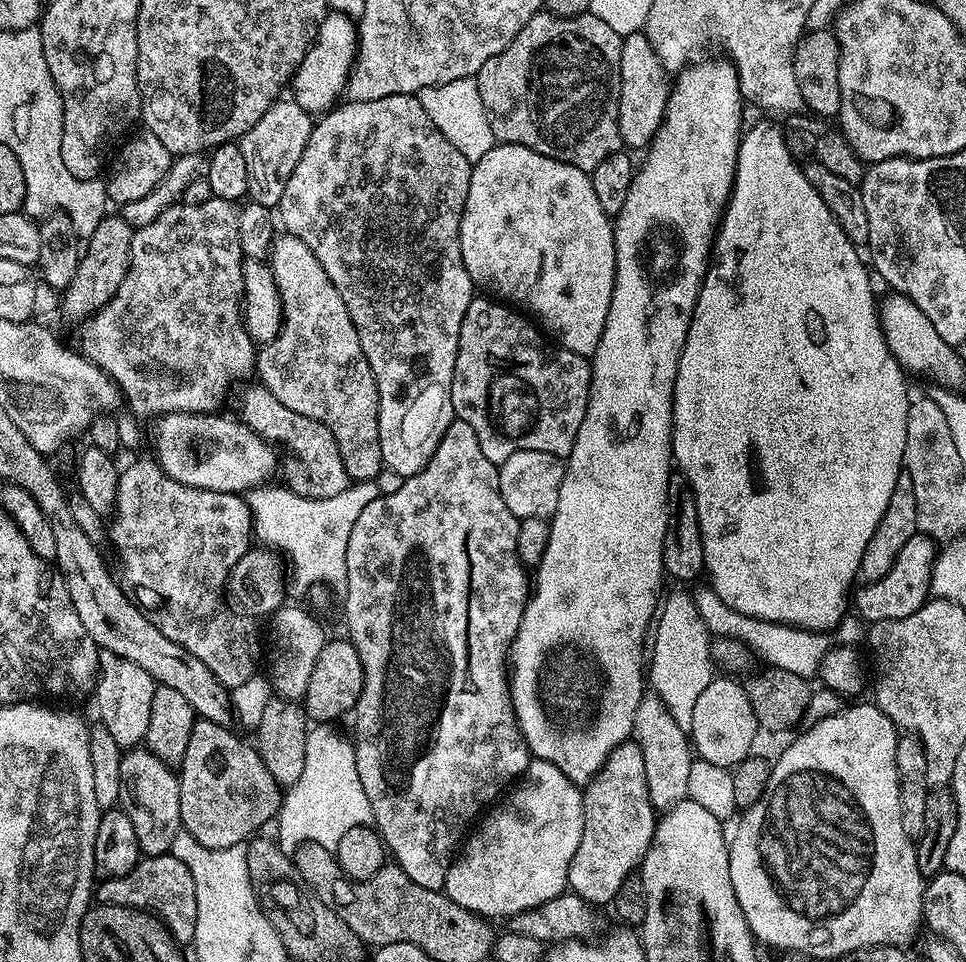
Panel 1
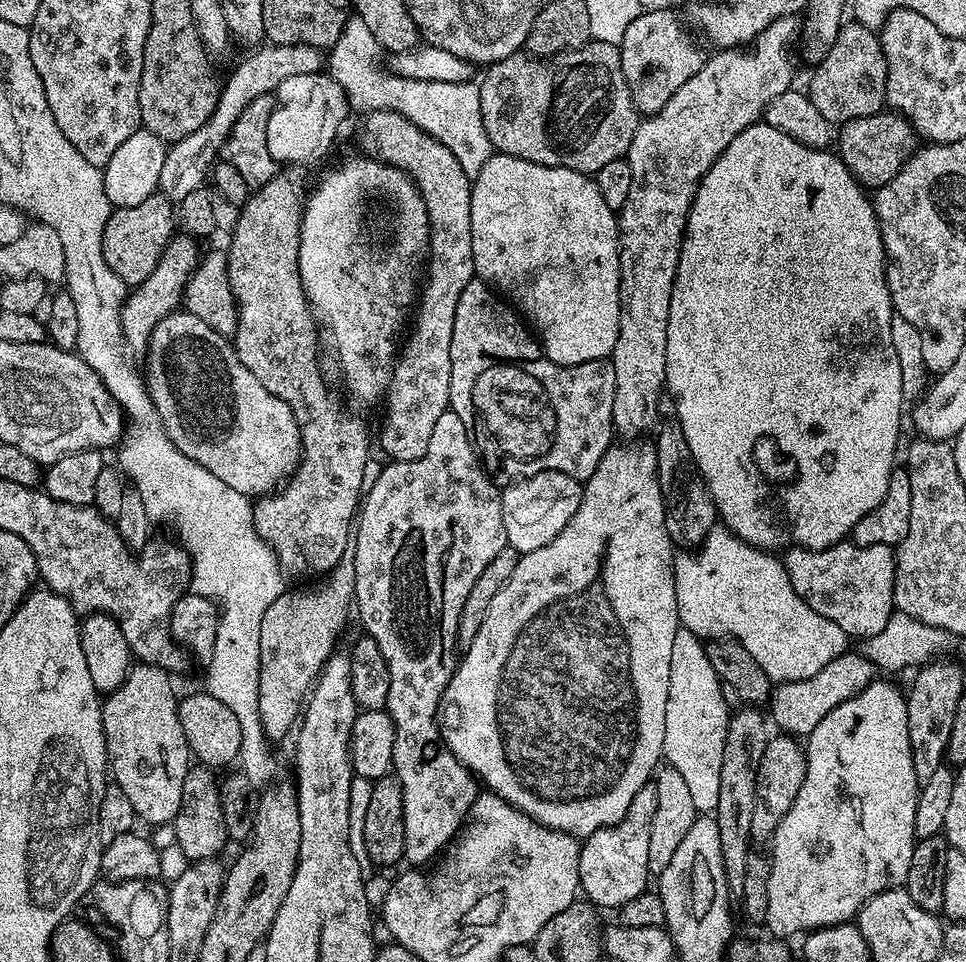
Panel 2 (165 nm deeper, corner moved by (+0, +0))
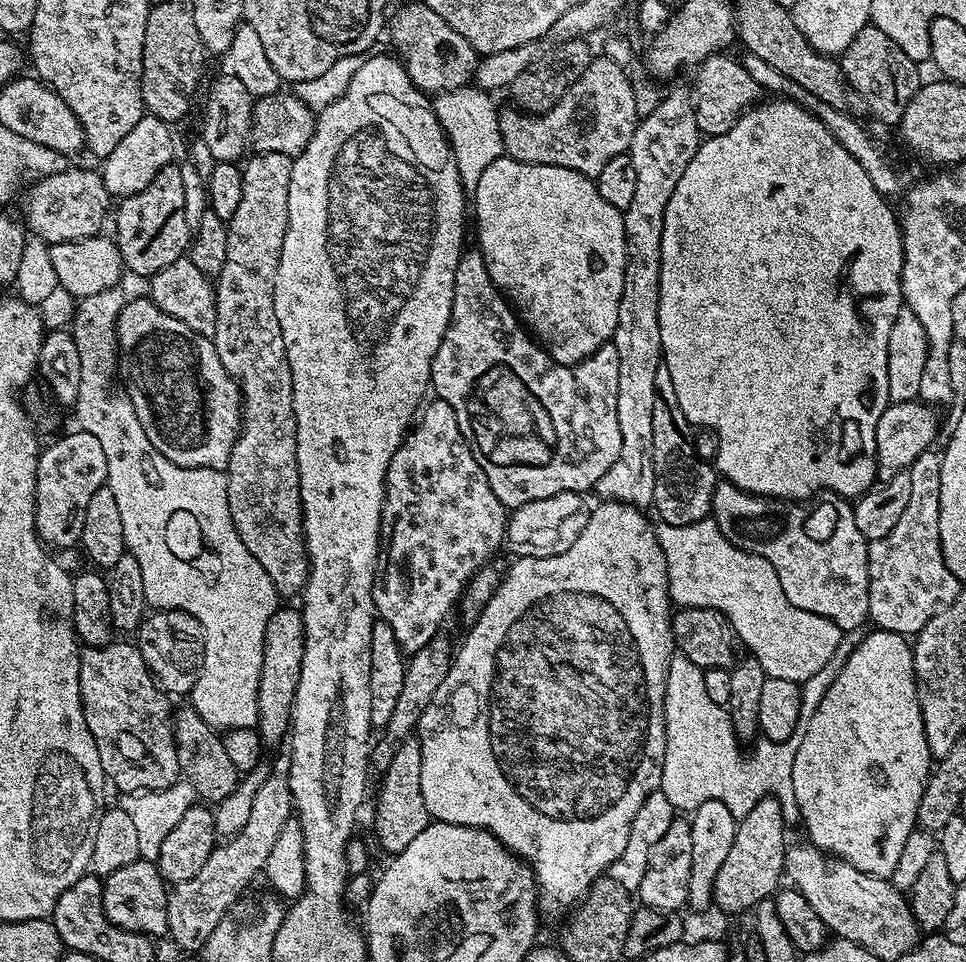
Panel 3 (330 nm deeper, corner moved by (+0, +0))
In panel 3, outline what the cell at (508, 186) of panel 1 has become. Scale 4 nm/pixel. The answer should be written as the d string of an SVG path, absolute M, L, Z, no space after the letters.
M503 155L499 160L490 162L482 178L478 178L478 186L474 193L476 199L476 236L480 239L478 250L483 254L486 270L497 288L506 297L525 329L534 333L548 357L555 364L581 364L587 356L592 356L603 344L609 343L616 335L616 302L622 298L624 271L628 265L626 242L624 241L624 218L614 206L606 202L596 189L595 179L578 174L574 170L566 170L562 166L542 166L512 160Z

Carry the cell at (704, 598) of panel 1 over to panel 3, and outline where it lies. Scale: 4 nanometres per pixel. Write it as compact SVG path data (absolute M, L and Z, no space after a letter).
M711 518L690 522L690 526L660 524L656 528L656 537L666 558L671 603L680 608L712 608L725 621L728 619L732 623L731 631L734 636L736 631L735 639L740 639L748 647L747 651L762 666L765 677L789 679L792 683L803 685L804 680L810 678L810 674L815 674L821 666L826 666L830 654L838 650L842 635L840 628L834 626L830 618L798 610L798 606L794 606L790 598L786 598L786 590L782 590L778 574L774 574L774 566L770 566L766 558L734 546L726 538L726 534L718 530Z

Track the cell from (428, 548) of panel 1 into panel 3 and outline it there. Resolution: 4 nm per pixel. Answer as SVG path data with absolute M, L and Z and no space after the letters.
M439 398L430 400L423 405L414 427L405 436L404 443L390 458L390 466L384 479L384 509L380 515L380 559L376 581L372 587L372 601L376 604L376 616L386 621L390 630L394 630L394 638L398 638L398 646L406 654L422 650L422 646L426 646L426 642L430 642L430 638L434 638L441 631L440 623L447 618L451 608L457 607L458 601L464 595L465 584L471 580L478 569L485 567L491 561L488 559L495 554L496 547L505 543L509 518L504 504L498 502L494 490L490 490L490 482L486 482L486 474L482 474L482 466L478 466L478 462L474 458L474 454L458 426L458 418L454 414L454 410L444 400Z

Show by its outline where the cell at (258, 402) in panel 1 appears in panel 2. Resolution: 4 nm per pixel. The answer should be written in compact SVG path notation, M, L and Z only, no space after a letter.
M177 310L162 320L152 331L146 353L148 397L154 402L160 426L172 444L186 458L198 462L214 478L226 482L230 490L249 498L259 498L281 487L295 476L302 459L300 427L286 402L266 390L236 356L233 341L218 334L193 312Z

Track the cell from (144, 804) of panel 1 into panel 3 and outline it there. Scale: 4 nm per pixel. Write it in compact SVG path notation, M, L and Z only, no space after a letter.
M113 642L105 648L85 647L80 652L80 702L84 706L86 726L98 746L105 777L124 794L161 792L181 779L176 753L174 708L168 705L169 697L146 666L135 643Z

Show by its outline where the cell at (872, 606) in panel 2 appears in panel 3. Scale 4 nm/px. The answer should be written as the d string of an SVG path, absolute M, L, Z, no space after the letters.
M720 482L712 495L710 518L734 546L766 558L766 562L774 566L774 574L778 574L786 598L790 598L798 610L830 618L841 633L865 627L868 620L869 541L864 539L862 530L858 530L858 522L854 522L854 507L845 497L835 492L818 492L803 502L797 502L787 498L754 496L738 486Z

